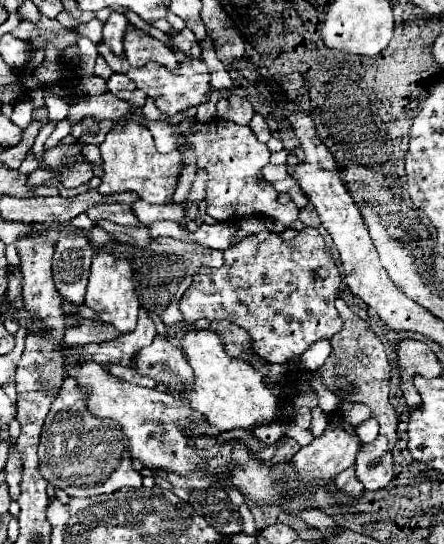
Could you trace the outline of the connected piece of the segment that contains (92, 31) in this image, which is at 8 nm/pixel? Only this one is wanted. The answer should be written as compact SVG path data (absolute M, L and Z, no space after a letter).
M95 17L89 23L79 25L76 32L85 37L89 37L93 43L99 44L102 41L103 26L104 23Z

